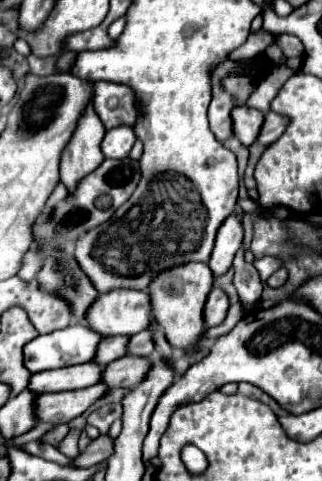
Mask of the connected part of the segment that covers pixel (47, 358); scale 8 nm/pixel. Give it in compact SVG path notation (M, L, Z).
M83 323L39 335L25 345L25 367L31 373L41 373L47 369L87 363L95 357L101 339L103 337L97 331Z

